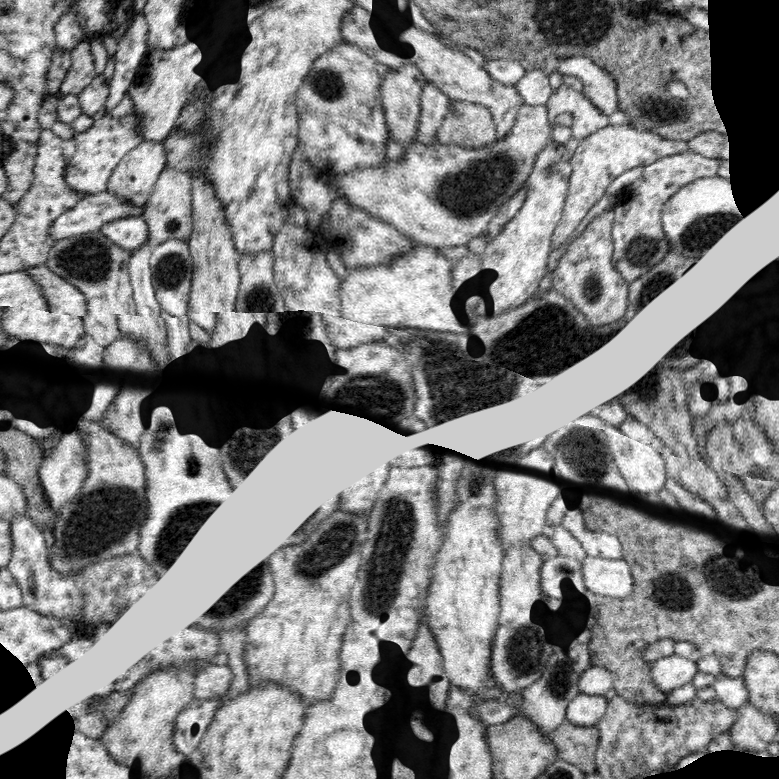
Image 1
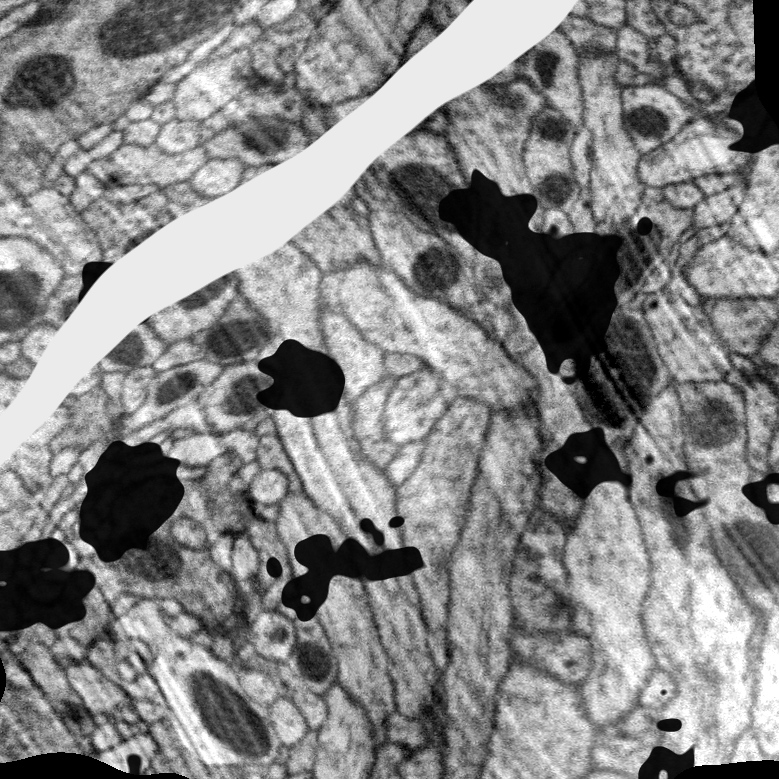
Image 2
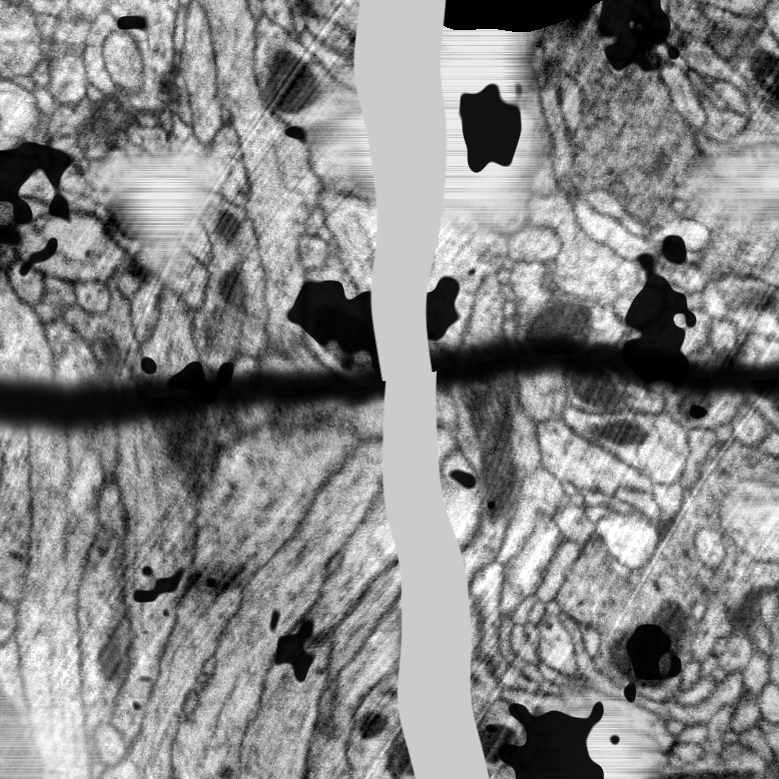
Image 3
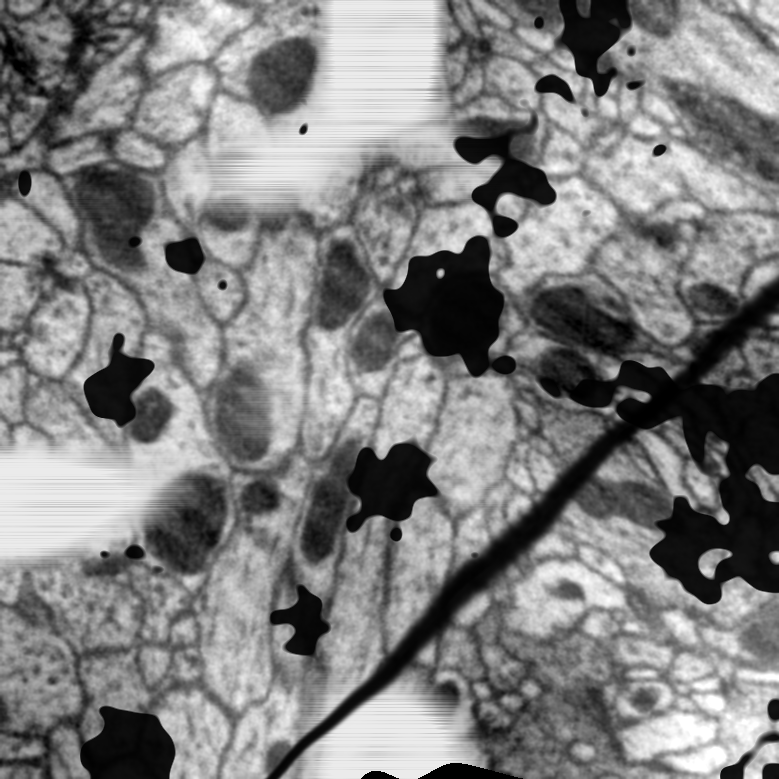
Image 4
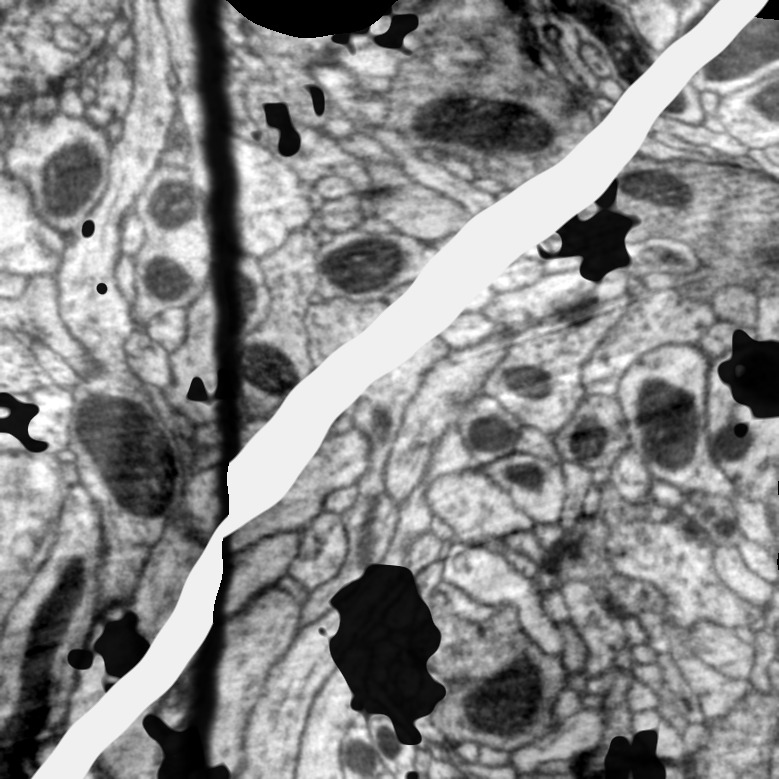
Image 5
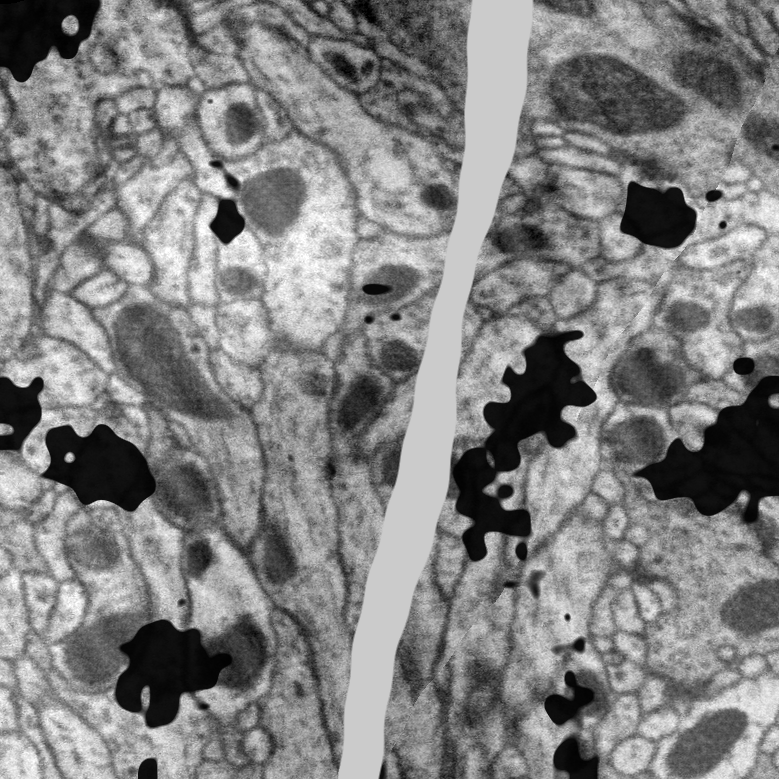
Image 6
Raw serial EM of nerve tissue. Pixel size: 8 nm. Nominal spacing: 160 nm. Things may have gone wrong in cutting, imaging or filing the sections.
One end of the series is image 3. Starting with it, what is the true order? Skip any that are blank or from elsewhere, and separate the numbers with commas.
3, 5, 2, 6, 4, 1

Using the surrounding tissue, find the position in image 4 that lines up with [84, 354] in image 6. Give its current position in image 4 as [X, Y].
[36, 223]

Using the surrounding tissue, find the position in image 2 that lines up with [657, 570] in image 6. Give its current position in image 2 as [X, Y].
[219, 518]

